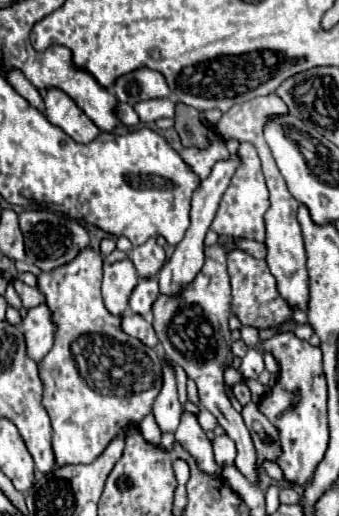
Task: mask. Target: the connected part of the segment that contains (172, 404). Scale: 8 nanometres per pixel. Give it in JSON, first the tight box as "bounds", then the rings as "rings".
{"bounds":[153,367,183,433],"rings":[[[163,367],[163,389],[153,403],[153,417],[161,433],[173,433],[179,425],[183,405],[177,399],[177,385],[171,367]]]}

